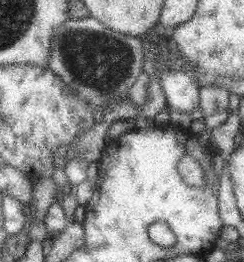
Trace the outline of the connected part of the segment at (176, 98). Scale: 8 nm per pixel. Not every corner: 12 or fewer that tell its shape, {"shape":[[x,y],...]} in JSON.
{"shape":[[185,71],[159,72],[169,108],[201,107],[201,85]]}

